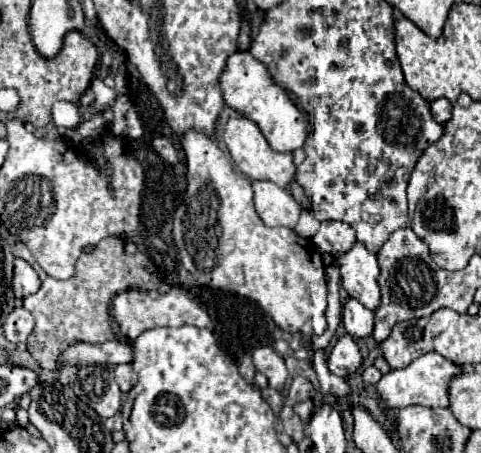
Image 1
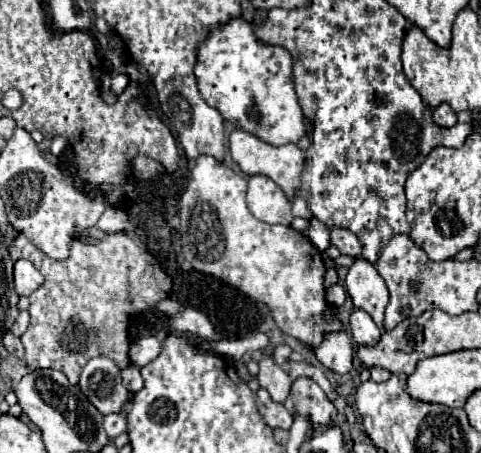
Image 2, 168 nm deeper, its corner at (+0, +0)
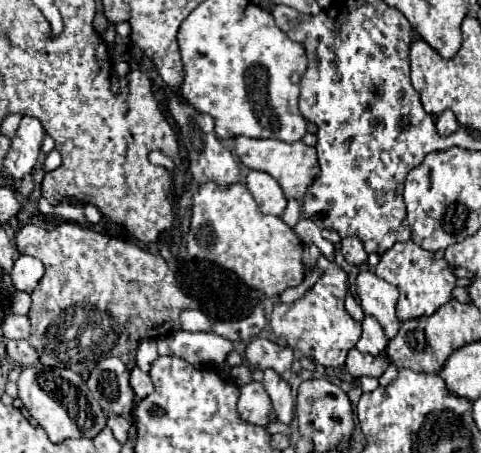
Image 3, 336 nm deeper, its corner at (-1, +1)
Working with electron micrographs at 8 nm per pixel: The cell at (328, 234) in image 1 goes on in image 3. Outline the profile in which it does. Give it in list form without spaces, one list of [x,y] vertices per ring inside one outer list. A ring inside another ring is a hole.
[[[343,238],[341,252],[343,252],[345,260],[349,264],[355,264],[355,266],[361,266],[367,260],[367,252],[365,252],[361,240],[357,240],[357,238]]]

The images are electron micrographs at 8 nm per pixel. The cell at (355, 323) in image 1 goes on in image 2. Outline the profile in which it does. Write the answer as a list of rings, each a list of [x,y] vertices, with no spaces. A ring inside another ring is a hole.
[[[354,309],[350,315],[350,333],[356,345],[374,345],[382,335],[372,317],[360,309]]]

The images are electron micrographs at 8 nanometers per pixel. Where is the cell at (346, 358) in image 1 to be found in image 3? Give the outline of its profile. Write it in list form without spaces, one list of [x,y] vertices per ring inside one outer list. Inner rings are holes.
[[[321,256],[317,260],[317,268],[321,272],[319,280],[313,288],[309,288],[299,300],[293,304],[277,304],[271,312],[271,328],[289,348],[299,354],[311,358],[315,364],[325,368],[337,368],[345,362],[347,352],[355,346],[361,336],[361,324],[355,322],[345,310],[345,298],[349,292],[349,276],[337,266],[337,262]]]

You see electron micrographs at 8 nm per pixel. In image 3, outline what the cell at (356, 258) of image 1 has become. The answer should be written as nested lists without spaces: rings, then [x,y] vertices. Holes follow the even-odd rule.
[[[361,270],[357,280],[357,294],[361,298],[361,308],[367,316],[377,318],[377,322],[383,326],[385,336],[393,338],[401,326],[395,314],[397,304],[397,288],[393,288],[389,282],[377,278],[371,270]]]

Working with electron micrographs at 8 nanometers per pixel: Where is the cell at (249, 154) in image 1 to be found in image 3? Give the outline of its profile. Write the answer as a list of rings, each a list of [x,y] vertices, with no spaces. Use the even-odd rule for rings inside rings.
[[[239,136],[235,140],[235,152],[239,156],[239,160],[251,168],[251,170],[261,170],[261,172],[267,172],[271,174],[279,186],[283,188],[285,196],[287,198],[295,198],[295,200],[303,200],[307,188],[313,184],[313,180],[319,176],[319,164],[317,164],[317,152],[313,146],[307,146],[303,144],[301,140],[299,142],[293,142],[293,144],[287,144],[287,142],[281,142],[281,140],[275,140],[275,138],[269,138],[269,140],[255,140],[255,138],[245,138],[245,136]]]

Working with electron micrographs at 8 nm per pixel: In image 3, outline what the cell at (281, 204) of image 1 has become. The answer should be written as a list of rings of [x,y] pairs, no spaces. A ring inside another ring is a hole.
[[[251,170],[247,174],[247,188],[253,194],[255,202],[259,204],[259,210],[263,214],[273,214],[273,216],[281,216],[285,206],[287,206],[287,198],[281,190],[281,186],[277,184],[277,180],[273,176],[269,176],[267,172],[259,172],[259,170]]]

